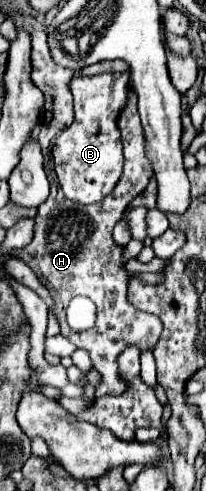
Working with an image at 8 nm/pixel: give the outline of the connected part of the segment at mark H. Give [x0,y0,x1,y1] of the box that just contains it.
[25,89,163,397]

